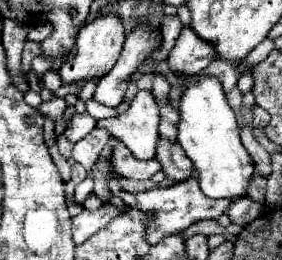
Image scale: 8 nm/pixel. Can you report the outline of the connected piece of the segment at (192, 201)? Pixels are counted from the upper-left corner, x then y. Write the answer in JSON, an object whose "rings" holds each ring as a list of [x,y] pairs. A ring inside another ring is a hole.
{"rings":[[[190,177],[188,181],[180,181],[180,183],[176,183],[172,187],[166,187],[166,189],[152,189],[152,191],[146,191],[146,193],[122,191],[118,187],[118,181],[112,179],[110,181],[110,191],[112,191],[112,195],[124,199],[124,203],[128,203],[130,207],[136,207],[136,209],[142,209],[146,213],[152,213],[150,233],[148,233],[150,243],[162,241],[162,237],[166,237],[168,233],[186,231],[188,225],[192,225],[192,223],[196,223],[200,219],[216,219],[234,203],[232,199],[210,199],[210,197],[206,197],[202,193],[200,181],[196,177]]]}

